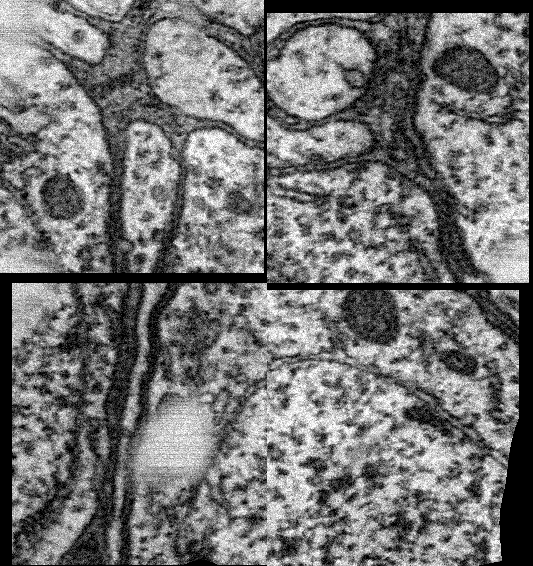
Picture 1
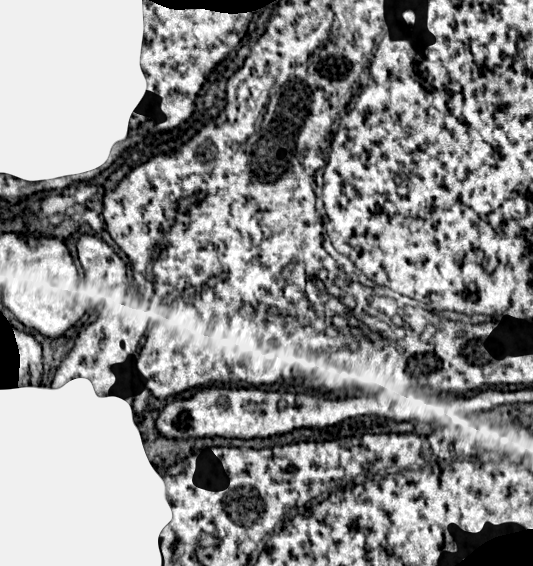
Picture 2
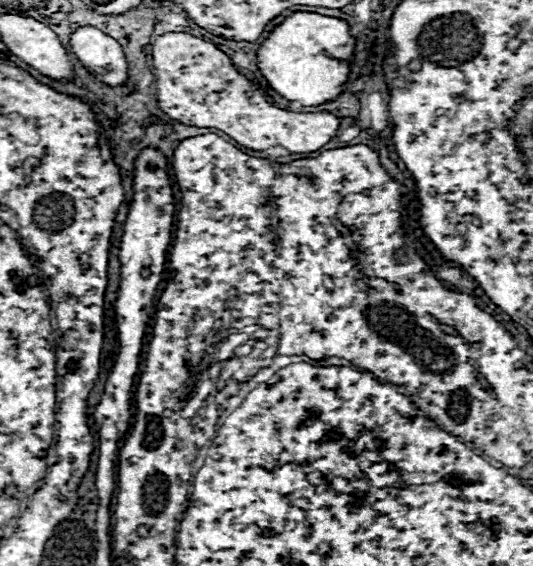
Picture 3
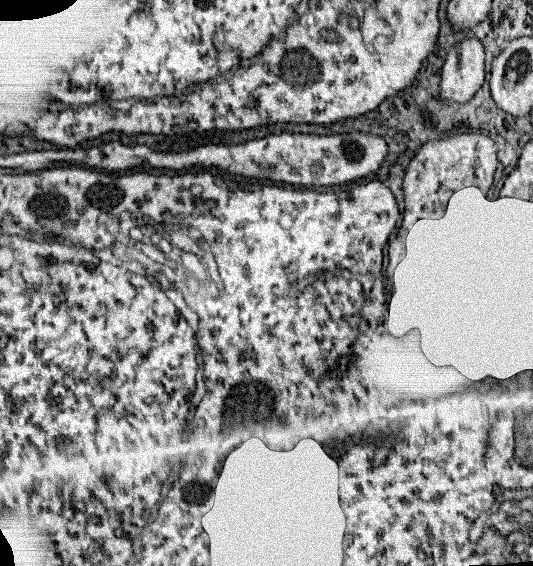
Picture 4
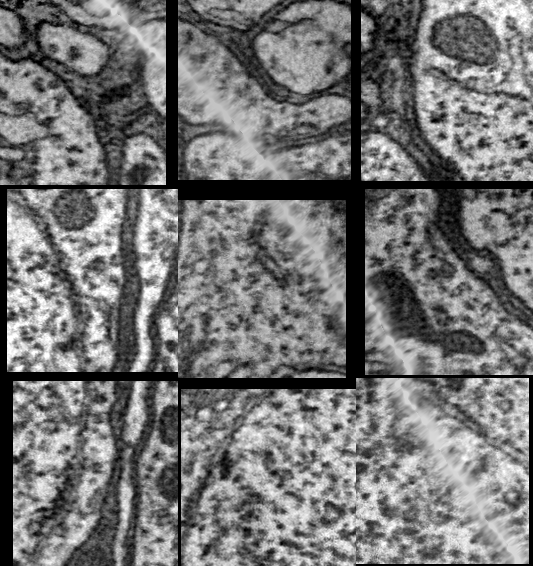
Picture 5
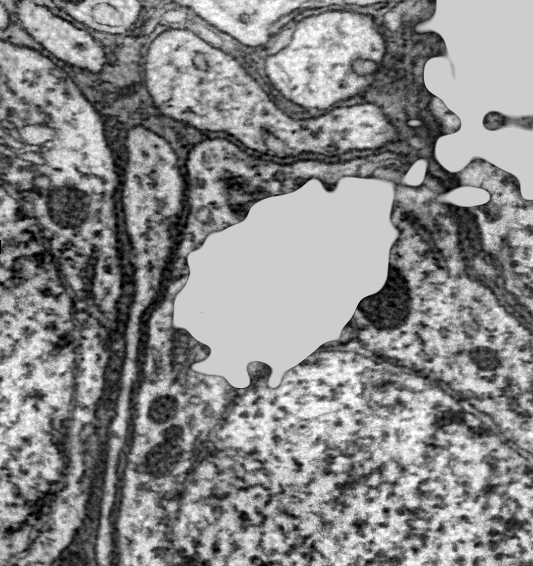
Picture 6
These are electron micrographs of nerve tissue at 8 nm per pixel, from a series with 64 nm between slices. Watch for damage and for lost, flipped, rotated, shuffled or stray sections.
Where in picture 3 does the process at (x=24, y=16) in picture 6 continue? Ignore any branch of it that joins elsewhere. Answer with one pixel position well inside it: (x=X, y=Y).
(x=97, y=50)

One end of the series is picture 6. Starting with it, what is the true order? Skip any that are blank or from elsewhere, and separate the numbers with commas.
6, 1, 5, 4, 2, 3

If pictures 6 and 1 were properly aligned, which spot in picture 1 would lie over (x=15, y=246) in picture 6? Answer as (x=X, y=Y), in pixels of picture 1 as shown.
(x=12, y=235)

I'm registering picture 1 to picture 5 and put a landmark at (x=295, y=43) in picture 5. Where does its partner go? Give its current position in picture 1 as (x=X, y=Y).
(x=300, y=69)

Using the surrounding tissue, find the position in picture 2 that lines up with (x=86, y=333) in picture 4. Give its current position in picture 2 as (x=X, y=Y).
(x=431, y=226)

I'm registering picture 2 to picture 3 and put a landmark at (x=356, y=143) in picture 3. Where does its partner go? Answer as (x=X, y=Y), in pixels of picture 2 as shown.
(x=105, y=220)

